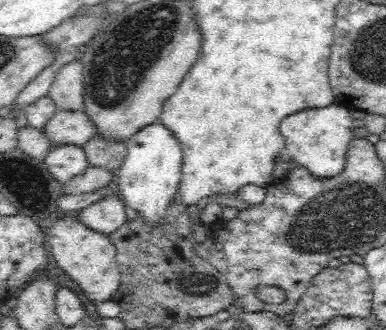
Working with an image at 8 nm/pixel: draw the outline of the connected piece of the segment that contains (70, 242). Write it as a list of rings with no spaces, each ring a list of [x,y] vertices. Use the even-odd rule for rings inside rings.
[[[75,214],[55,221],[49,228],[50,246],[55,263],[83,290],[93,302],[107,301],[120,286],[120,269],[115,244],[103,232],[87,228]]]

